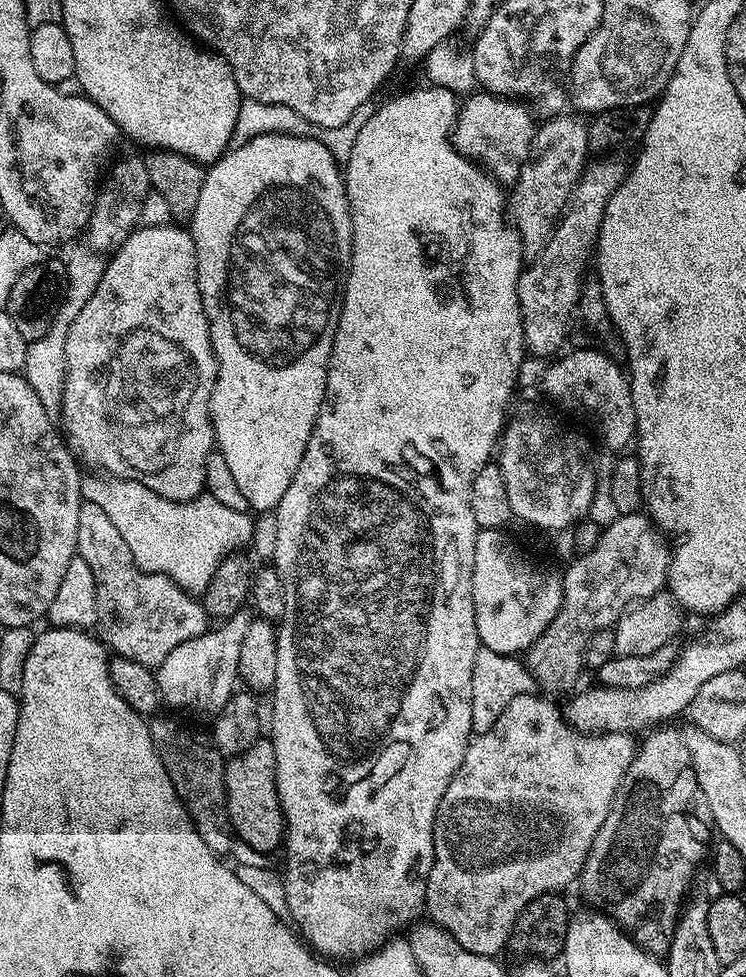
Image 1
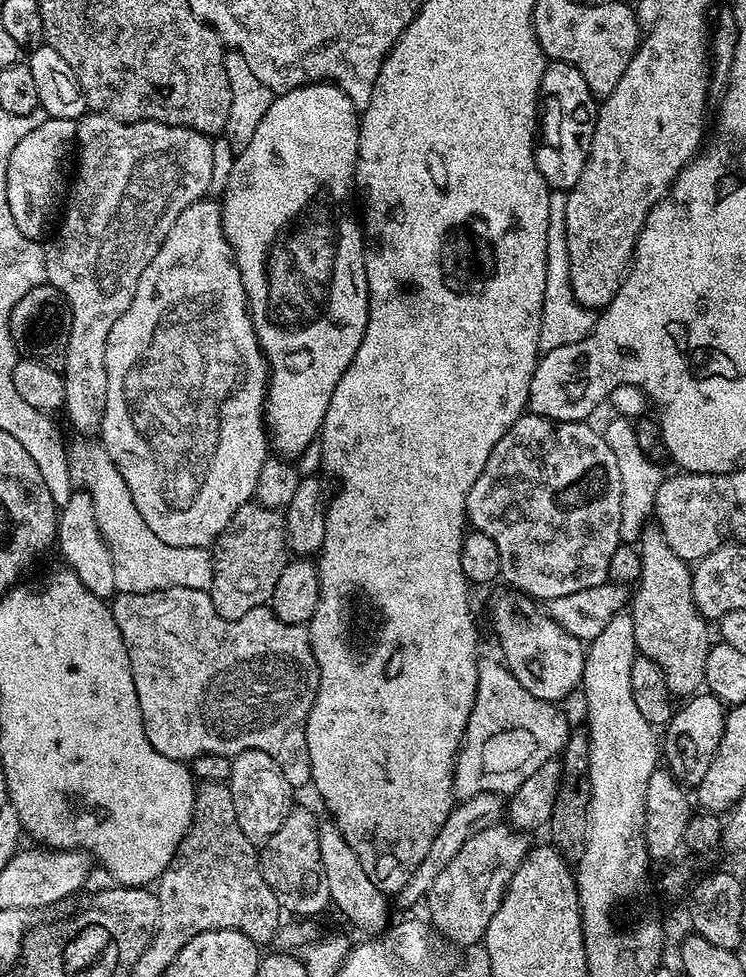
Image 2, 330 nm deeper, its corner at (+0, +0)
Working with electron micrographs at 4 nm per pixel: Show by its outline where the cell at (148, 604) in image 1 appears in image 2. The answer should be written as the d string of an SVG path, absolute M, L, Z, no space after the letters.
M186 586L157 588L155 592L121 592L111 601L110 607L114 614L114 622L118 622L122 642L126 642L126 650L134 674L134 690L138 694L138 706L142 710L146 738L150 738L150 746L154 746L154 750L158 750L158 754L171 760L193 762L206 755L231 758L246 750L262 750L266 754L270 754L270 758L274 758L274 762L278 762L286 782L293 790L309 787L312 771L310 770L310 754L306 742L306 718L310 714L316 691L320 685L320 671L305 625L282 622L268 606L250 610L250 614L237 620L227 620L214 610L212 598L208 592L190 590Z

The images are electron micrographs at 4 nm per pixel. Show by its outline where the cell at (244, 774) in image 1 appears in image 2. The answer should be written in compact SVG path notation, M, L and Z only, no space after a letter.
M293 807L288 813L286 822L274 830L274 834L263 841L259 849L260 869L262 878L270 890L274 890L274 898L278 898L281 909L285 913L293 912L296 916L316 916L330 908L330 886L326 886L326 870L322 866L322 850L318 844L318 816L308 808Z

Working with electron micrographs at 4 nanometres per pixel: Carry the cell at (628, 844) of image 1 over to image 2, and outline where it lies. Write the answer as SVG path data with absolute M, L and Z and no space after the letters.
M655 526L645 527L644 533L640 535L638 547L642 558L642 570L638 584L640 589L637 592L633 591L630 596L630 615L634 622L634 642L637 653L652 659L661 668L665 684L673 697L691 697L701 691L706 670L706 654L710 647L709 621L705 620L698 608L694 606L692 568L689 561L678 558L678 554L674 554L674 550L666 546L666 540L662 538L659 528Z

